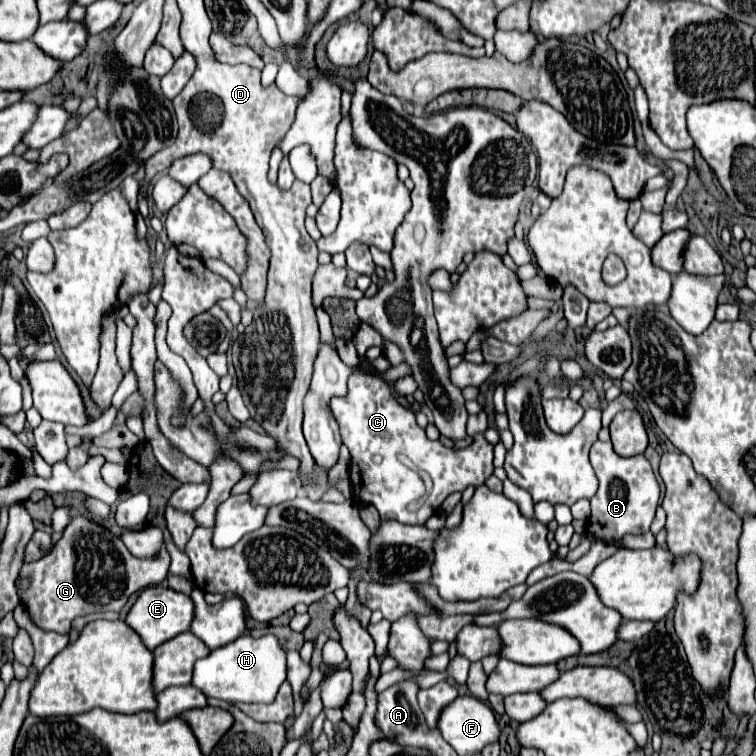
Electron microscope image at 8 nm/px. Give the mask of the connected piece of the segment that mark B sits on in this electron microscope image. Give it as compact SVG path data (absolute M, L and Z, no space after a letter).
M595 442L591 448L591 466L595 470L595 476L599 480L599 490L591 498L591 516L589 516L589 536L591 536L591 548L585 556L581 556L577 562L565 562L565 560L551 560L545 562L543 566L537 566L529 578L527 584L531 586L533 582L541 582L547 576L555 576L565 570L573 570L577 574L591 576L595 566L621 550L621 540L627 534L639 536L649 532L651 522L655 518L655 508L659 504L659 482L655 478L655 472L649 464L649 460L641 456L631 456L631 458L621 458L615 454L611 442Z

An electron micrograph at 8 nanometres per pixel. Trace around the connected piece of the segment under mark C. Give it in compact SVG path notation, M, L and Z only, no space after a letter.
M355 370L343 398L331 398L331 412L339 424L341 440L351 452L349 480L353 498L377 508L381 520L423 526L439 512L443 500L467 486L481 486L493 474L493 446L477 434L467 448L449 450L431 442L415 422L411 410L403 408L379 376Z

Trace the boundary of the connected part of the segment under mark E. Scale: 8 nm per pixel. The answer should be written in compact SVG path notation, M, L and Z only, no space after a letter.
M159 584L159 586L145 588L139 594L139 598L133 604L133 608L129 610L125 622L141 636L145 646L155 650L155 646L175 638L181 632L187 632L191 626L191 618L195 618L195 602L191 602L191 596L179 594L179 592L171 590L169 586Z

